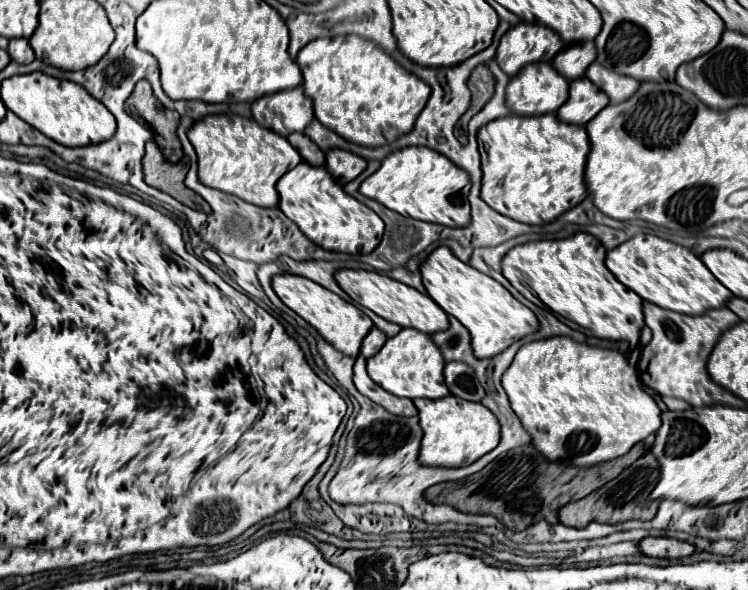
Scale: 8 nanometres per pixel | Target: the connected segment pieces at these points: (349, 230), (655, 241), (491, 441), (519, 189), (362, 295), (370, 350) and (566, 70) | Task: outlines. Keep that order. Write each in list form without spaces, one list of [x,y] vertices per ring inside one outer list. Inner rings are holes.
[[[300,162],[286,172],[278,182],[280,210],[300,226],[300,230],[314,242],[332,252],[344,254],[370,254],[382,240],[384,222],[374,210],[346,194],[342,184],[336,184],[332,174],[322,166]]]
[[[638,234],[606,254],[608,270],[642,300],[678,314],[704,314],[706,310],[726,306],[732,292],[722,286],[704,262],[688,248],[654,234]]]
[[[452,394],[438,400],[416,398],[418,418],[422,426],[422,444],[420,444],[420,464],[424,466],[468,466],[494,450],[500,442],[500,424],[492,412],[480,402],[460,400]]]
[[[556,114],[544,116],[504,116],[492,120],[478,132],[480,156],[482,156],[482,200],[496,212],[510,216],[524,224],[548,224],[562,216],[564,212],[578,206],[586,196],[588,188],[584,182],[586,156],[590,152],[590,140],[586,128],[576,128],[574,124],[564,124],[556,120]]]
[[[338,270],[336,282],[354,302],[376,312],[378,316],[382,316],[388,322],[400,324],[404,328],[414,328],[424,334],[434,334],[434,332],[448,328],[446,312],[430,296],[426,296],[426,294],[422,294],[398,280],[392,280],[384,274],[368,272],[368,270]]]
[[[372,328],[372,330],[368,332],[368,336],[364,338],[364,342],[362,342],[360,354],[362,354],[364,358],[370,358],[370,356],[374,356],[374,354],[384,346],[384,342],[386,342],[386,334],[384,334],[382,330],[378,330],[378,328]]]
[[[582,42],[582,44],[570,44],[564,46],[552,60],[552,66],[566,78],[576,80],[582,78],[586,68],[596,60],[596,46],[594,42]]]

